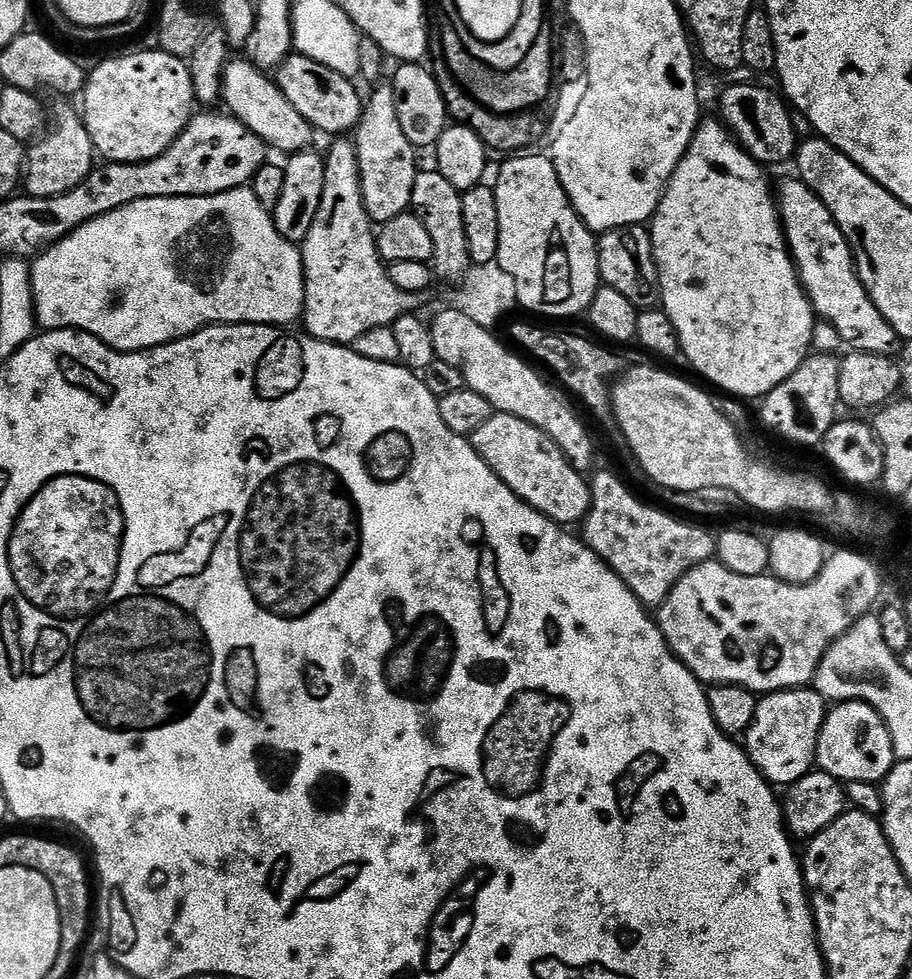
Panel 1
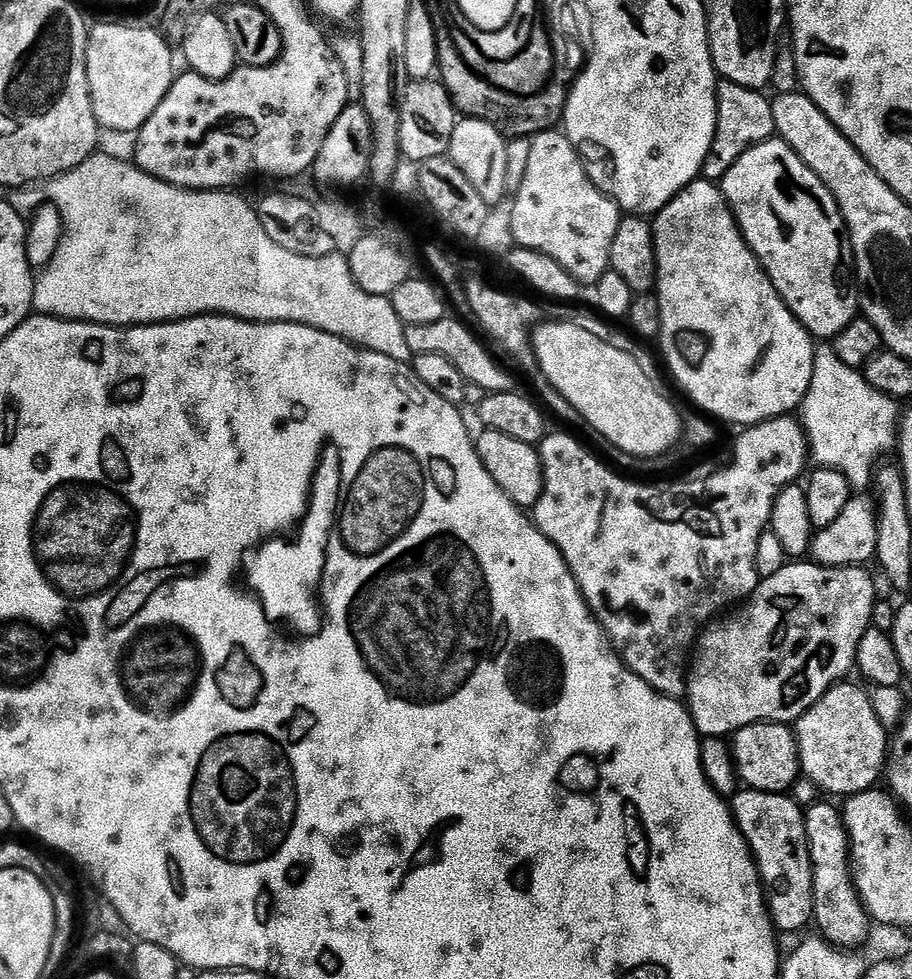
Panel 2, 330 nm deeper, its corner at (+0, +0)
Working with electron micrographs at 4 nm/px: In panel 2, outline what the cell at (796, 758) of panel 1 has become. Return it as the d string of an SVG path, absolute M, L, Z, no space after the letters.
M757 722L740 728L734 733L731 741L732 757L736 759L736 770L741 781L744 780L749 789L757 792L787 793L797 780L801 779L800 751L796 745L796 733L787 723L763 723Z

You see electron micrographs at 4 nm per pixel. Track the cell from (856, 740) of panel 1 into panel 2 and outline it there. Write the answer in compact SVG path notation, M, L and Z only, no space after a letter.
M846 683L832 685L794 724L803 775L814 781L821 793L833 792L839 798L857 796L860 792L875 789L876 779L885 775L886 761L890 756L890 732L882 726L882 722L878 722L871 695L867 691L863 692L856 684Z

